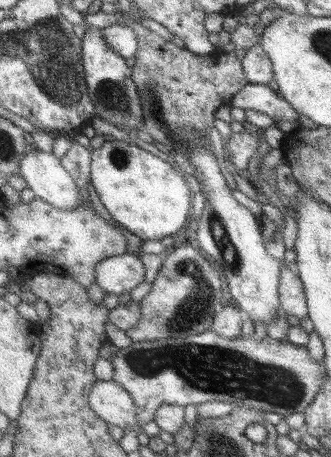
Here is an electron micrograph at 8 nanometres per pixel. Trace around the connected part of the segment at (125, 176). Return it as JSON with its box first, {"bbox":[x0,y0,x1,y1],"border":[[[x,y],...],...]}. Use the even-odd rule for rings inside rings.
{"bbox":[89,140,192,241],"border":[[[111,140],[103,141],[97,150],[90,152],[90,179],[89,183],[97,194],[103,208],[118,222],[125,230],[129,230],[138,236],[141,241],[158,240],[165,236],[177,236],[183,229],[187,217],[191,215],[192,192],[185,182],[181,173],[171,167],[167,162],[153,156],[133,144]]]}

